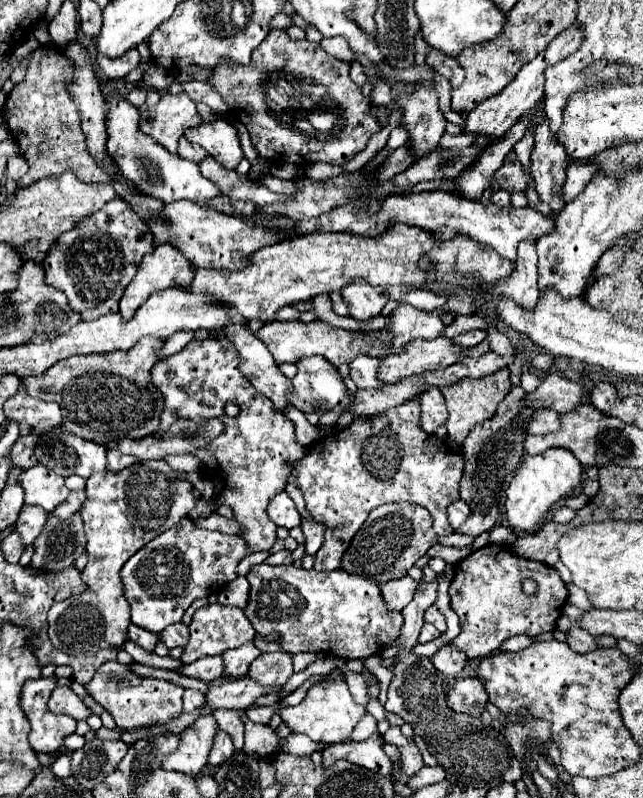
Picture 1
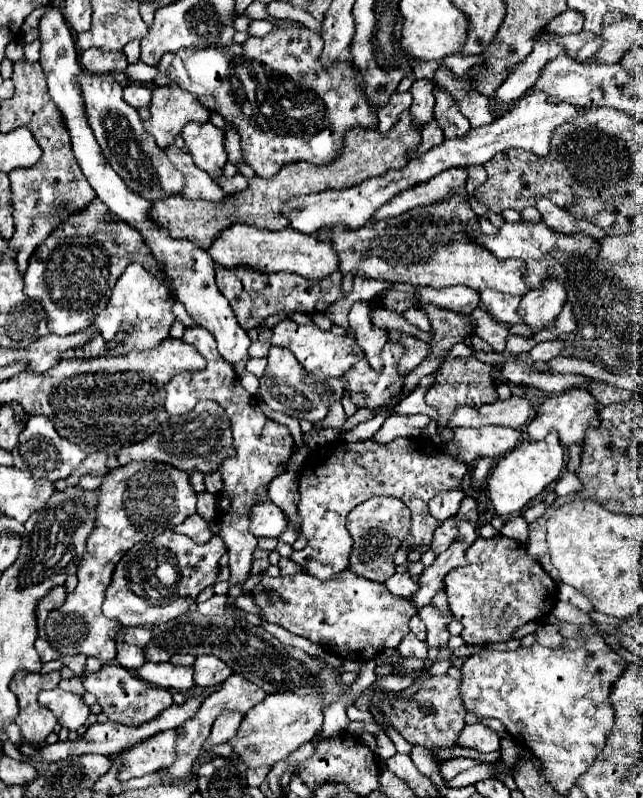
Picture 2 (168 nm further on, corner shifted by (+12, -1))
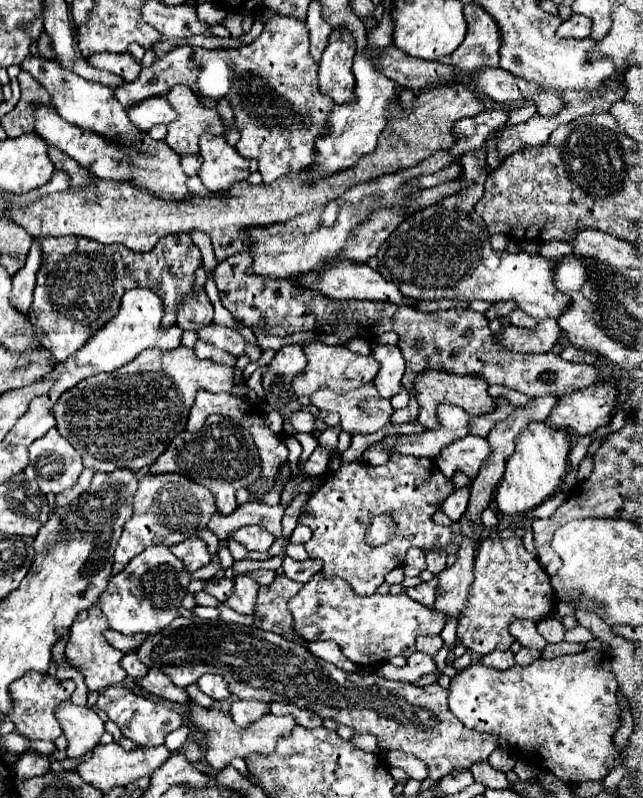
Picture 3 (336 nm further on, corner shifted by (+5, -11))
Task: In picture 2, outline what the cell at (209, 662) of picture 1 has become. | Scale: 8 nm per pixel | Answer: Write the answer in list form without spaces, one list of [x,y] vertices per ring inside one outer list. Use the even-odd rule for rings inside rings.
[[[145,662],[141,668],[137,668],[137,676],[143,678],[145,682],[173,690],[193,688],[195,686],[193,674],[195,674],[193,666],[175,666],[171,662],[163,662],[163,664]]]

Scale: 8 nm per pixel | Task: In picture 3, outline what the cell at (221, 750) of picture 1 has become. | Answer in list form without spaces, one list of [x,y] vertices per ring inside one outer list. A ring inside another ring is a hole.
[[[234,700],[230,708],[234,722],[240,726],[248,726],[268,712],[270,712],[270,704],[264,700]]]

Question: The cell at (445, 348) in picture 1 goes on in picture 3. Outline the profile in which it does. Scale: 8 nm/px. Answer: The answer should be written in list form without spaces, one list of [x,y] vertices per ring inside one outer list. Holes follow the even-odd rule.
[[[364,384],[346,396],[338,396],[336,392],[328,392],[328,388],[320,388],[320,392],[310,396],[310,404],[318,410],[338,412],[342,416],[342,430],[348,434],[378,432],[394,412],[390,400],[380,398],[372,384]]]

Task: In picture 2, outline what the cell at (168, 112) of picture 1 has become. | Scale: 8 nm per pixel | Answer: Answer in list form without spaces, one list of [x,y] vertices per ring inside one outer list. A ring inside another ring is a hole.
[[[165,86],[165,88],[155,88],[153,90],[153,98],[149,104],[149,118],[143,122],[145,132],[149,132],[157,146],[161,150],[165,150],[167,146],[173,144],[173,138],[181,132],[181,128],[193,120],[193,122],[207,122],[209,120],[209,110],[205,110],[205,106],[201,106],[197,102],[197,98],[193,98],[193,94],[185,92],[185,90],[177,90],[177,86]]]

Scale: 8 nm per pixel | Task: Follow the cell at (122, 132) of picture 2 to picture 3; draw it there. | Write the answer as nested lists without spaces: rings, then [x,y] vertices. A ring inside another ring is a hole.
[[[30,54],[24,58],[20,68],[24,72],[28,72],[34,80],[38,80],[38,84],[50,94],[50,104],[56,108],[56,112],[66,122],[70,122],[78,128],[84,128],[84,130],[98,132],[114,142],[130,144],[130,142],[138,140],[140,130],[128,120],[126,108],[122,104],[118,104],[118,100],[114,98],[114,90],[104,88],[102,84],[94,84],[90,80],[84,80],[72,72],[64,72],[56,60],[48,60],[44,56]]]

